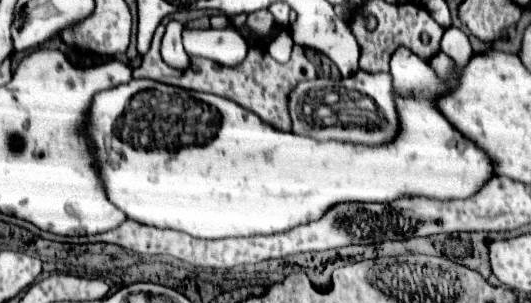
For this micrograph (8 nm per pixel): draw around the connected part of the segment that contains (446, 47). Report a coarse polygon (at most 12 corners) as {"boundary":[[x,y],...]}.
{"boundary":[[447,28],[441,41],[459,66],[473,56],[467,35]]}

